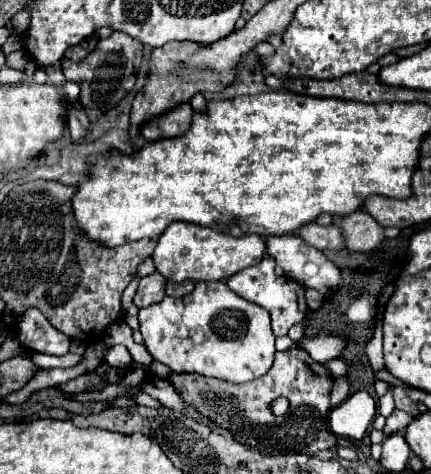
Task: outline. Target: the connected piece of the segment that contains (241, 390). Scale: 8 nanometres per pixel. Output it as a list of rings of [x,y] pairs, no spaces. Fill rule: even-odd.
[[[293,346],[285,352],[275,352],[271,370],[249,384],[227,384],[201,374],[171,374],[171,384],[199,412],[205,412],[221,430],[227,430],[235,440],[265,454],[311,454],[337,446],[335,434],[325,428],[325,416],[331,410],[329,392],[333,378],[329,370],[315,362],[305,350]],[[277,396],[289,396],[291,408],[285,416],[271,414],[271,402]]]

